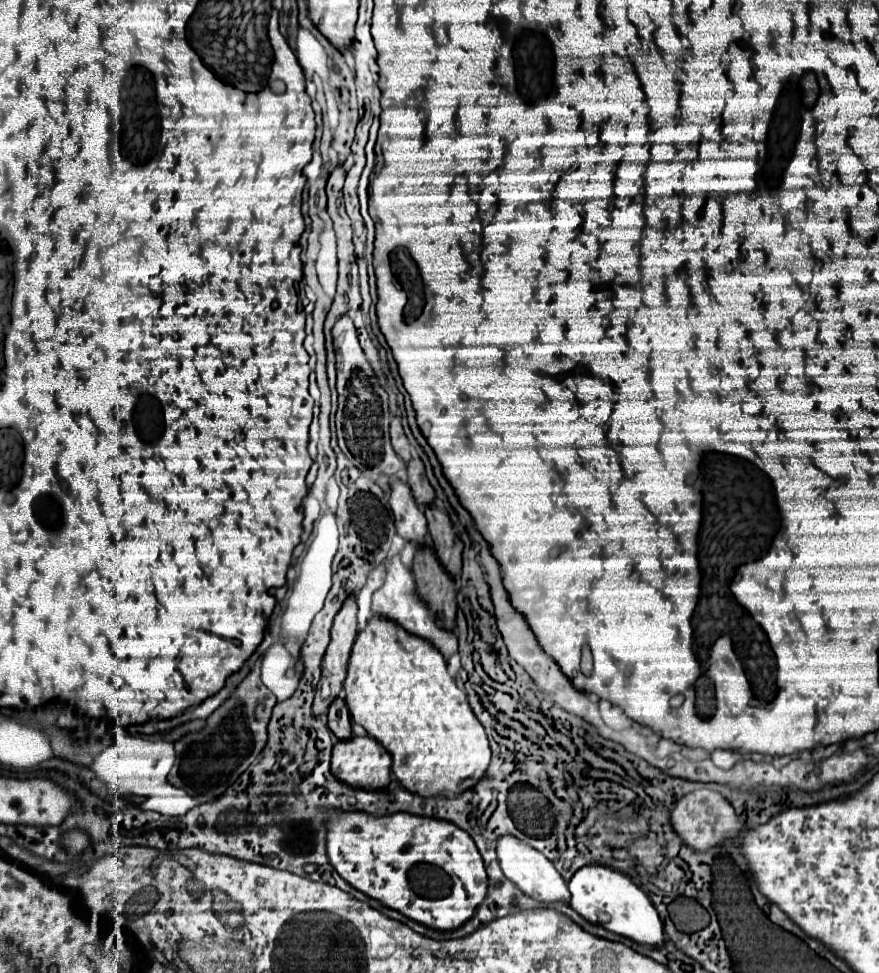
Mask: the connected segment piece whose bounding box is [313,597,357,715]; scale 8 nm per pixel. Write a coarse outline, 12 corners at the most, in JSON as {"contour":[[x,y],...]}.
{"contour":[[349,597],[331,627],[313,715],[341,695],[357,637],[357,603]]}

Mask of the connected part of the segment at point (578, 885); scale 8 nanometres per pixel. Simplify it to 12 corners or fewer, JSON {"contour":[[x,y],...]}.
{"contour":[[581,867],[571,907],[591,925],[663,947],[659,915],[627,875]]}

